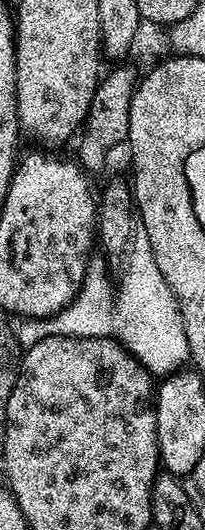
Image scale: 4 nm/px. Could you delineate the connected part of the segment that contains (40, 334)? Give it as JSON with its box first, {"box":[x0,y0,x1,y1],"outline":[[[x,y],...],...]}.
{"box":[17,229,189,377],"outline":[[[142,229],[136,230],[129,254],[122,268],[123,280],[119,283],[119,296],[111,292],[111,283],[103,275],[84,274],[82,283],[75,293],[75,298],[61,308],[55,315],[45,319],[24,318],[17,327],[17,342],[20,348],[26,349],[37,345],[50,335],[61,337],[114,337],[118,339],[153,377],[166,377],[180,370],[189,359],[189,341],[185,341],[185,325],[181,321],[181,313],[169,285],[165,285],[165,277],[161,277],[161,269],[157,269],[157,261],[153,261],[153,249],[149,245],[149,237]]]}

